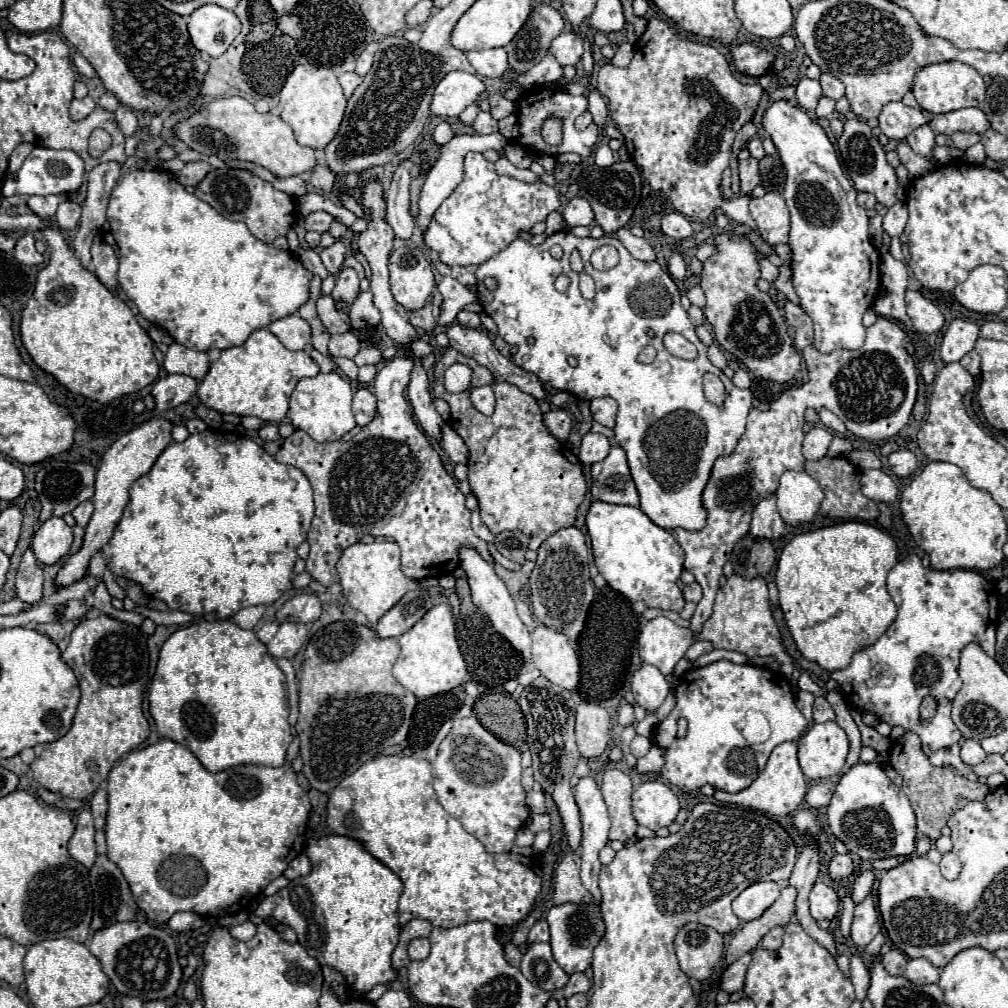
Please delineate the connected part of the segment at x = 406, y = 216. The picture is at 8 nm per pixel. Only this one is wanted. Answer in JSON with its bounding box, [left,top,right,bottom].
[387,162,415,240]

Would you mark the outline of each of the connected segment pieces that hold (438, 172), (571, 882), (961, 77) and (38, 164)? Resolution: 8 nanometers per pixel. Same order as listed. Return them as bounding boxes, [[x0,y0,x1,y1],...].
[[417,132,507,232],[553,852,593,906],[913,60,985,114],[1,148,85,196]]

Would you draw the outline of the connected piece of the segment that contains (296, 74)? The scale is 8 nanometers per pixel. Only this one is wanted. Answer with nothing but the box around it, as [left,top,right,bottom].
[241,60,347,150]

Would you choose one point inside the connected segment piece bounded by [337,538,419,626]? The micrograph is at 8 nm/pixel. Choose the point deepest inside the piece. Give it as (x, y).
(372, 581)

